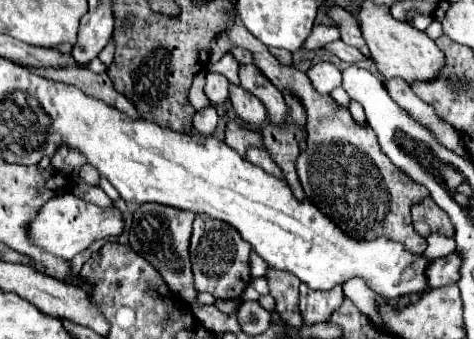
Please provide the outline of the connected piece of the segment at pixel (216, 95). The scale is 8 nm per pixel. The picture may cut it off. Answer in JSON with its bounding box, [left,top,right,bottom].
[204,72,230,104]

